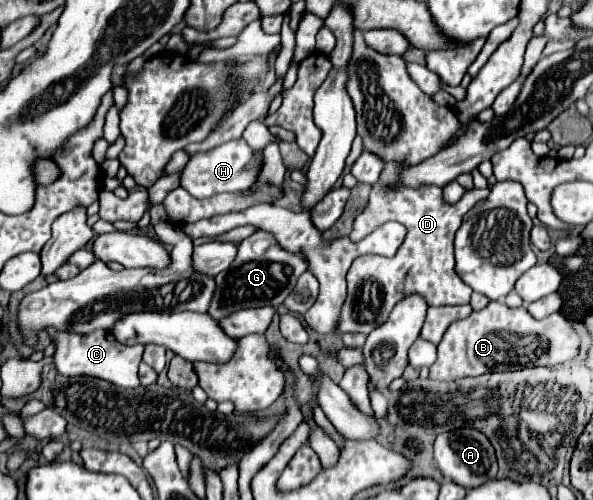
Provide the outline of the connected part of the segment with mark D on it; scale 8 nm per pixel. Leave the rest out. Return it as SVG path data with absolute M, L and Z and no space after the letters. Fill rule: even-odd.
M385 162L379 180L373 184L369 202L361 214L355 216L351 234L369 234L377 226L397 220L407 226L407 238L399 246L397 254L391 258L365 254L353 260L347 274L347 298L343 302L337 328L333 334L347 332L363 332L369 334L377 326L381 326L395 302L399 302L405 294L419 292L427 298L429 306L453 306L453 304L469 304L471 288L461 282L455 272L453 258L453 236L461 226L463 216L483 198L487 198L489 188L485 190L469 190L459 202L447 204L443 200L443 188L435 184L425 184L419 188L407 188L399 184L399 174L405 168L403 162Z

